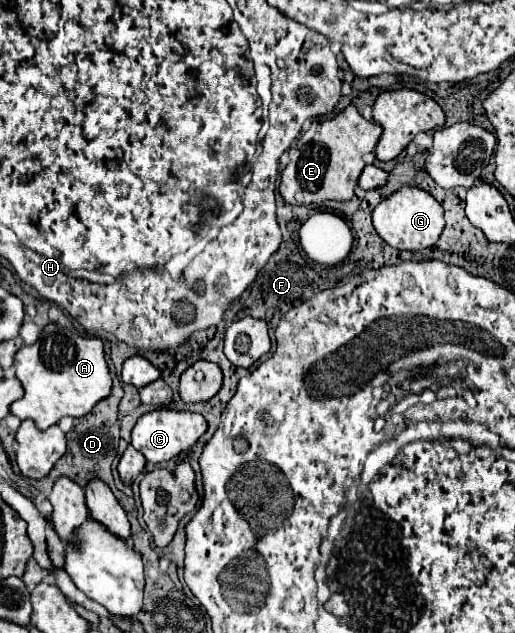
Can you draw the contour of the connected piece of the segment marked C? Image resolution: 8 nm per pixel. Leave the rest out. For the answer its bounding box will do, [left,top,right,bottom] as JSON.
[132,408,206,464]

